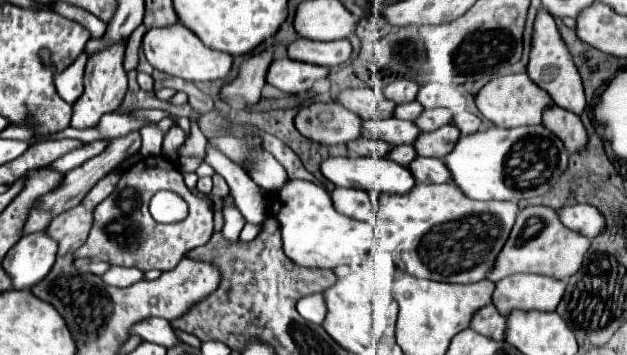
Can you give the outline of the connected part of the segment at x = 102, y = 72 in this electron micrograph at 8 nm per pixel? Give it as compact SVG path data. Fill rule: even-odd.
M125 42L115 44L113 48L107 48L103 52L97 52L95 56L89 56L85 66L85 92L73 104L71 128L95 128L103 114L115 112L121 106L123 96L127 92L127 76L123 70L123 50L125 50Z

